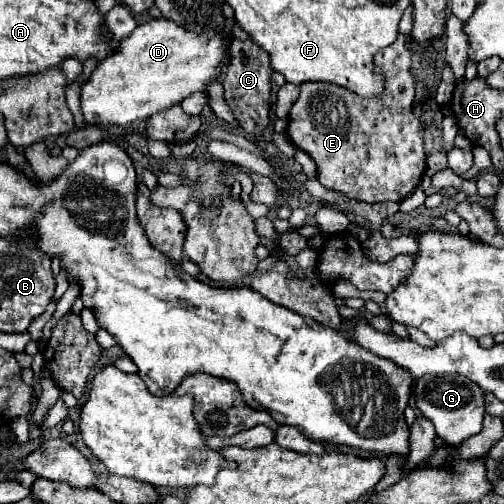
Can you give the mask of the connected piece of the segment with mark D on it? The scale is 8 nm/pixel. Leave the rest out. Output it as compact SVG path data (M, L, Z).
M156 18L142 26L136 26L134 32L118 44L116 52L110 52L104 60L98 62L92 76L82 84L80 108L84 124L104 128L128 126L136 120L146 120L154 112L162 112L168 106L180 104L186 96L194 92L206 92L204 84L216 78L216 66L220 66L224 60L224 38L226 36L218 32L194 34L166 18Z

